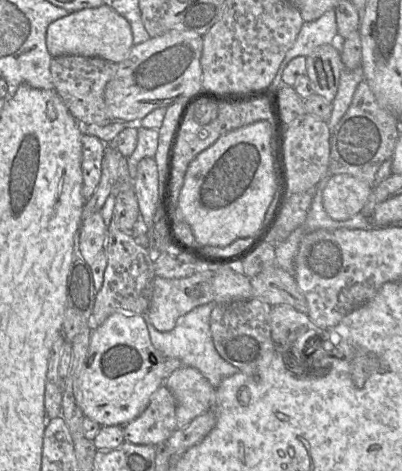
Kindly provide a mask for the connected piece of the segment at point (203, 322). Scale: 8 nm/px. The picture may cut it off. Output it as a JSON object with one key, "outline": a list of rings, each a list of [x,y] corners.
{"outline":[[[208,303],[198,306],[186,315],[182,316],[175,328],[168,332],[158,331],[151,323],[147,313],[144,318],[150,335],[152,345],[166,358],[176,358],[180,360],[185,367],[197,369],[217,388],[221,381],[232,376],[239,371],[238,368],[226,362],[217,352],[210,331],[210,316],[215,303]]]}

